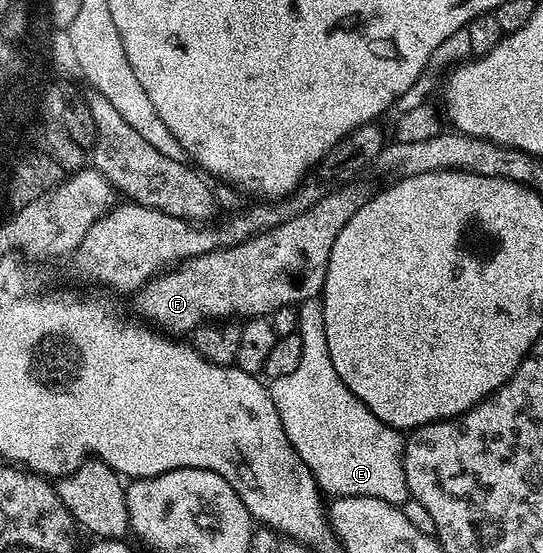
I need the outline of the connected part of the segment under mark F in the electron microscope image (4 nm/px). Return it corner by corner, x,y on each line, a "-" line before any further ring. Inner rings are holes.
338,187
335,191
327,190
320,197
320,201
316,201
316,205
304,209
304,213
300,213
300,217
292,217
288,221
284,221
280,225
276,225
272,229
262,232
260,235
252,235
248,241
244,241
240,245
218,247
212,253
204,253
200,257
185,259
185,261
179,263
177,267
171,267
169,271
163,271
162,274
155,275
153,279
147,281
146,284
144,284
144,286
133,296
134,307
139,311
137,314
141,316
147,324
153,325
155,328
161,329
163,332
169,333
171,336
182,337
185,336
185,331
186,334
193,332
194,328
202,323
211,321
230,321
235,317
242,321
257,319
259,317
269,317
273,315
276,309
280,309
281,307
293,307
304,302
305,299
313,299
321,296
322,286
326,280
326,270
328,269
328,257
332,257
332,245
336,245
336,237
340,237
340,229
344,229
344,225
348,225
348,221
352,221
352,217
356,217
356,213
366,203
367,198
368,191
365,191
362,187

